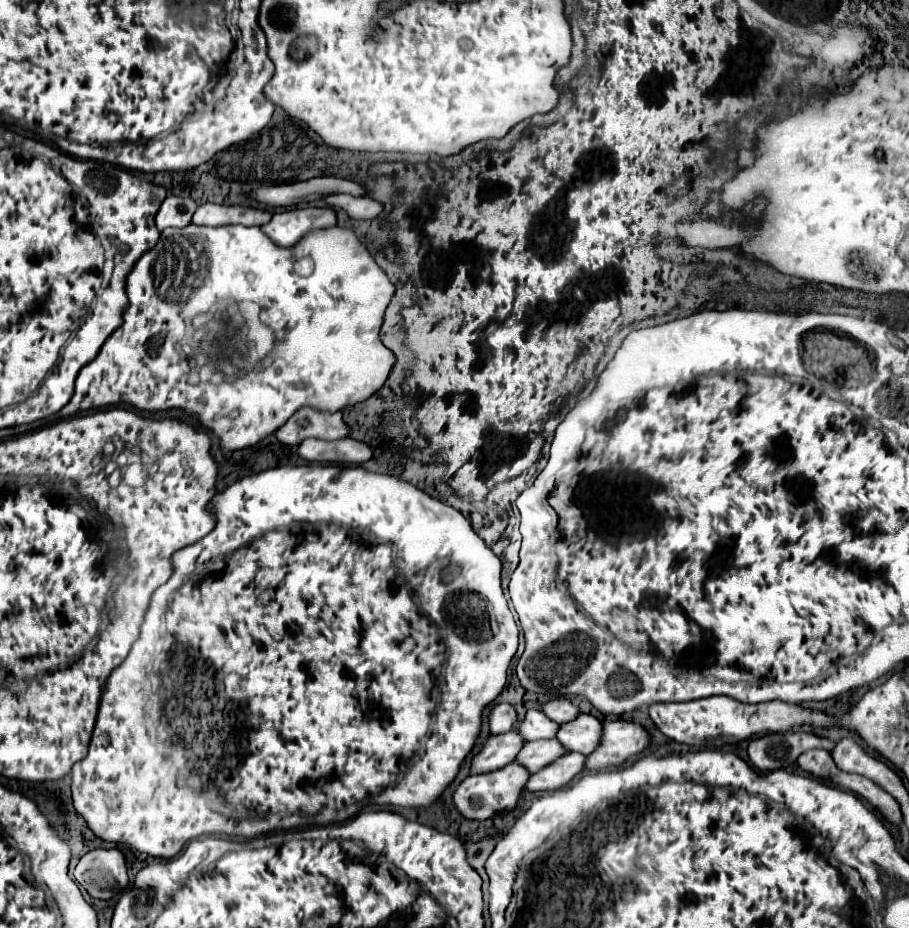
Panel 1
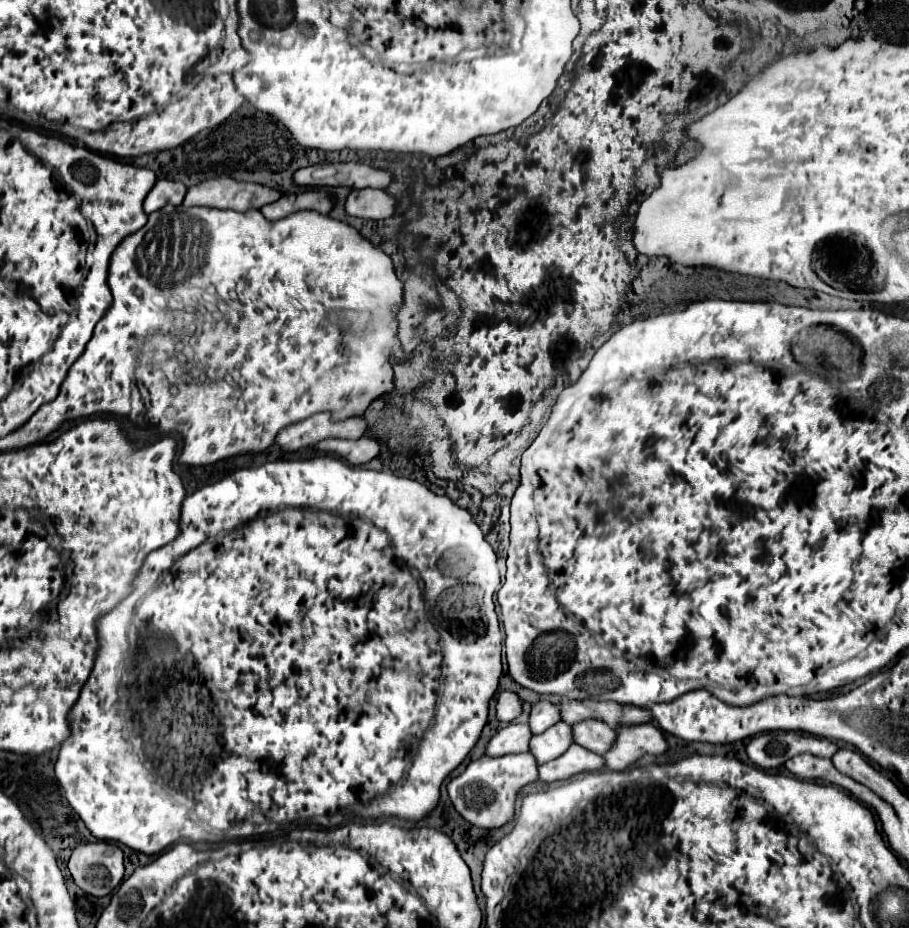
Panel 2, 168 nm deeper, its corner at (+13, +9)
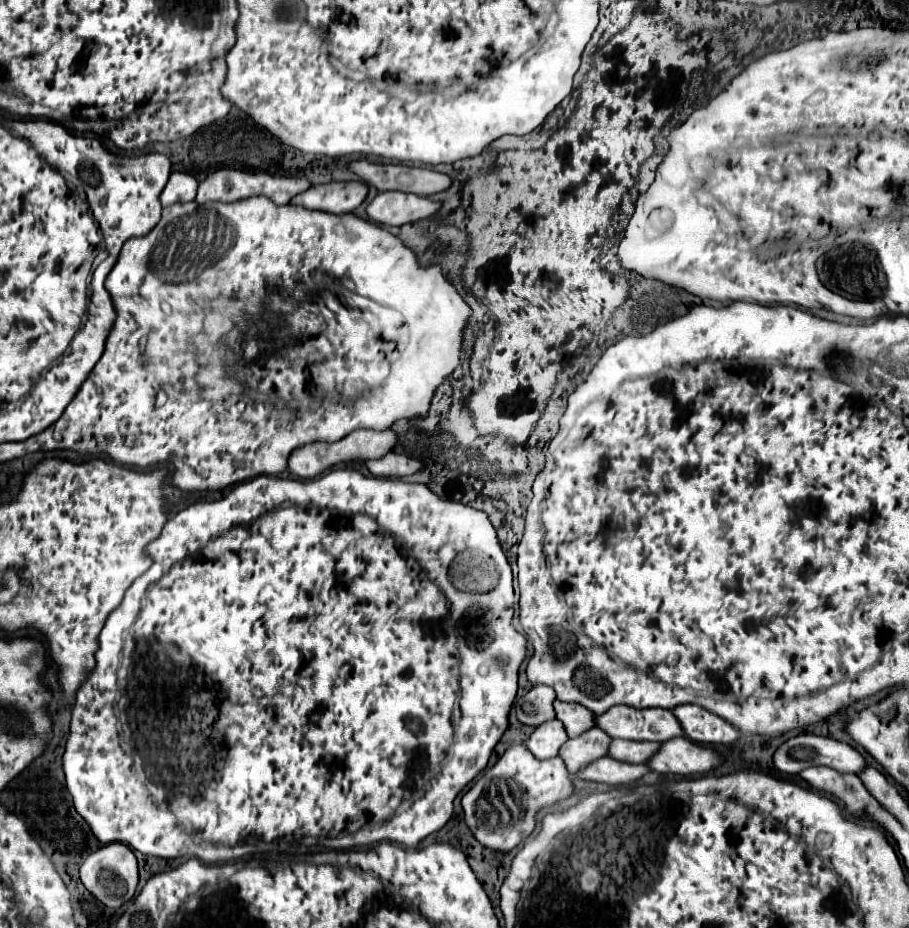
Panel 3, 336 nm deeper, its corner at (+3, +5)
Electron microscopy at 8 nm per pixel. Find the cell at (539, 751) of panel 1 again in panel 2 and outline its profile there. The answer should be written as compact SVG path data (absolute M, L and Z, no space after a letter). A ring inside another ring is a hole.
M558 722L558 726L550 726L550 730L530 738L530 752L534 754L538 764L550 762L564 754L572 744L572 730L566 722Z

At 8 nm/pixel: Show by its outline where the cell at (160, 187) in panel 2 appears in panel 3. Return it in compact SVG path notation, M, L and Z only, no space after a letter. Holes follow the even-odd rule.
M172 172L170 180L160 196L162 206L170 206L174 202L190 202L196 198L196 188L198 182L192 174L186 172Z

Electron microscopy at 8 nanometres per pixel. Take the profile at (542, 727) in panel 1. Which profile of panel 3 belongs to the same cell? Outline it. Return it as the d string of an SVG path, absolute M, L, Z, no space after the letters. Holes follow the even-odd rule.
M556 700L554 708L556 708L556 718L564 724L570 738L578 738L580 734L596 726L596 714L590 714L590 710L580 704L566 704Z

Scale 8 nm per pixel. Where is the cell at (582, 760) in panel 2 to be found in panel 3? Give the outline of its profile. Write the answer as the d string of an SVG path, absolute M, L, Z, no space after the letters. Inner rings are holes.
M610 756L600 758L596 762L592 762L590 766L582 768L578 772L580 778L584 780L594 780L594 782L604 782L610 786L620 786L620 784L630 784L638 778L642 778L644 774L648 774L648 766L646 764L626 764L620 760L614 760Z

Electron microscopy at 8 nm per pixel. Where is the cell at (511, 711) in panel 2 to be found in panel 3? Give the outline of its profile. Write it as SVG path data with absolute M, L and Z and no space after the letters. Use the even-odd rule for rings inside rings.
M534 686L522 700L516 702L516 716L522 724L536 728L556 716L552 706L554 700L556 700L556 692L550 686ZM526 704L532 704L532 712L524 710Z

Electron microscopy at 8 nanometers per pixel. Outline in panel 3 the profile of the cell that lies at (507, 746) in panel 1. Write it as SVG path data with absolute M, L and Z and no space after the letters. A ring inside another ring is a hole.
M550 720L534 730L526 746L538 760L548 760L558 756L558 750L566 740L568 734L564 730L564 724L560 720Z

